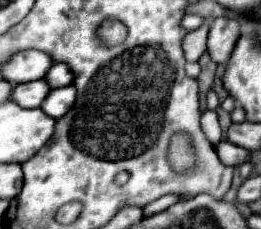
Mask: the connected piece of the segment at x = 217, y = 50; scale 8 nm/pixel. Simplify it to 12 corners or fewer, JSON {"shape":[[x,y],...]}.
{"shape":[[215,18],[207,40],[211,60],[225,64],[241,36],[241,22]]}

